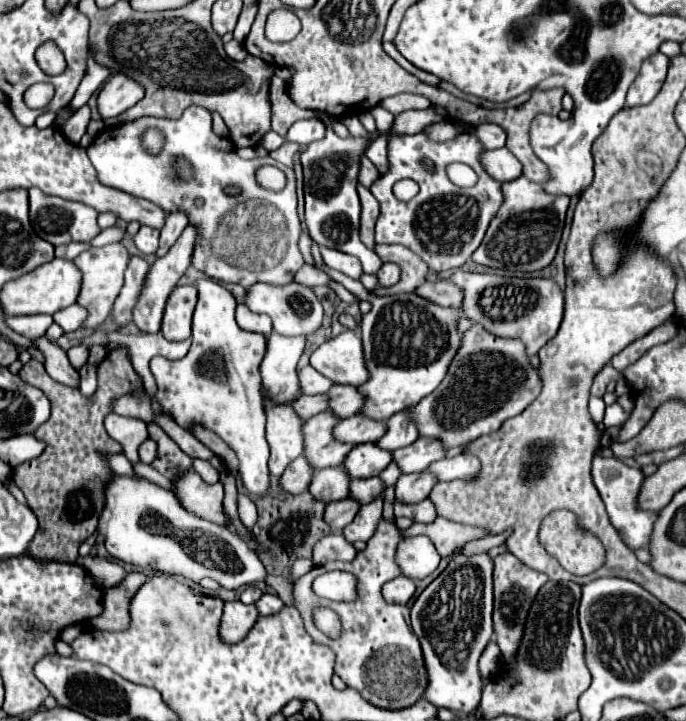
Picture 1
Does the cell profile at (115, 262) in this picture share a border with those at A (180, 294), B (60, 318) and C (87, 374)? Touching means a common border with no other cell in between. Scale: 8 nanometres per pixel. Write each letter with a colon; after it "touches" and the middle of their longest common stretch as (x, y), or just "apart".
A: apart
B: touches (87, 313)
C: apart

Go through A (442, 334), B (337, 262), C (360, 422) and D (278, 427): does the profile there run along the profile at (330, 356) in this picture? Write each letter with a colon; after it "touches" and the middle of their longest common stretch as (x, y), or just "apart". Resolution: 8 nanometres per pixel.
A: touches (364, 358)
B: apart
C: apart
D: apart

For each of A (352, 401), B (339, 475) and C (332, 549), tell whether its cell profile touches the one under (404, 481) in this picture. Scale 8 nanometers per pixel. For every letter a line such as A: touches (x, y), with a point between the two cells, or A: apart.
A: apart
B: apart
C: apart

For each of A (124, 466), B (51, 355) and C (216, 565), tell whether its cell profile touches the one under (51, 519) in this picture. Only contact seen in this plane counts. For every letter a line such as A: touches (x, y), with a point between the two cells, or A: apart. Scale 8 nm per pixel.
A: touches (108, 462)
B: touches (56, 379)
C: touches (105, 503)

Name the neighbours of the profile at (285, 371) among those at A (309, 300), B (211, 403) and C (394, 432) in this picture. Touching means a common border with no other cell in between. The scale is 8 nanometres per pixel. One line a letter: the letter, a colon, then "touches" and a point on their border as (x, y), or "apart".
A: touches (289, 335)
B: touches (260, 363)
C: apart

